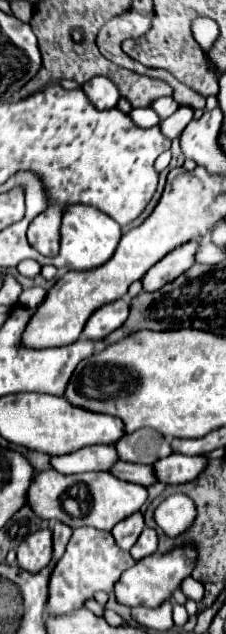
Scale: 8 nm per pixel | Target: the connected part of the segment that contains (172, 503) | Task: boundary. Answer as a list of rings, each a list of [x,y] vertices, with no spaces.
[[[171,494],[155,508],[155,522],[157,526],[169,536],[177,538],[185,534],[195,522],[195,504],[185,494]]]

